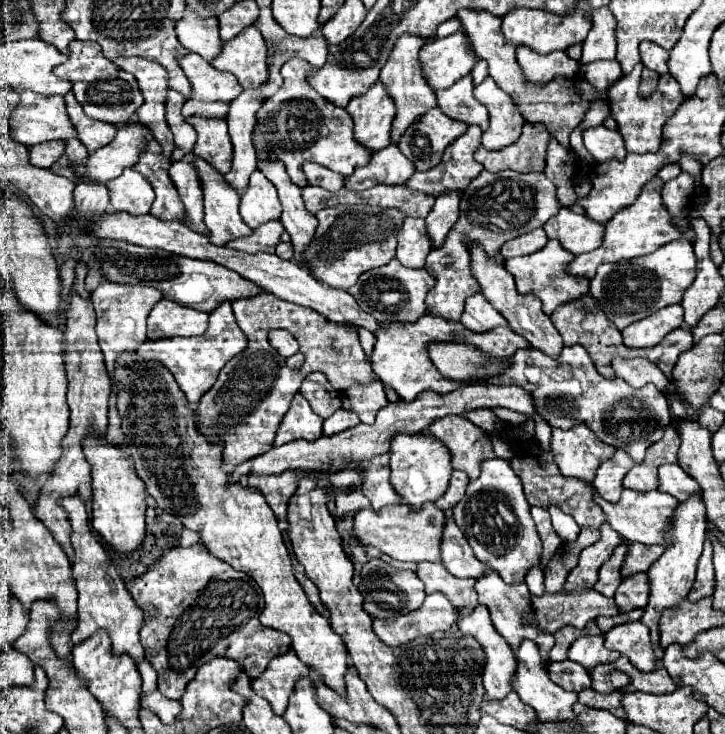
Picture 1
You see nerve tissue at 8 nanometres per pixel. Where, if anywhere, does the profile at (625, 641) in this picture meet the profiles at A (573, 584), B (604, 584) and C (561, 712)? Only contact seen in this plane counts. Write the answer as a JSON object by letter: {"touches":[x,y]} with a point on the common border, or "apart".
{"A":"apart","B":"apart","C":"apart"}

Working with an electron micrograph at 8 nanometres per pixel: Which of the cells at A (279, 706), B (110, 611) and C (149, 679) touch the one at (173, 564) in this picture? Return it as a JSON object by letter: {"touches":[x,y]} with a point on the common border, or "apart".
{"A":{"touches":[269,662]},"B":{"touches":[140,638]},"C":{"touches":[154,670]}}

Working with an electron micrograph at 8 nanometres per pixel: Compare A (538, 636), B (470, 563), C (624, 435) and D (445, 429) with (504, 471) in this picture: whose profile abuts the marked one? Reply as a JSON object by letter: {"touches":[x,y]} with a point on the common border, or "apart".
{"A":{"touches":[501,576]},"B":{"touches":[468,543]},"C":"apart","D":{"touches":[480,466]}}

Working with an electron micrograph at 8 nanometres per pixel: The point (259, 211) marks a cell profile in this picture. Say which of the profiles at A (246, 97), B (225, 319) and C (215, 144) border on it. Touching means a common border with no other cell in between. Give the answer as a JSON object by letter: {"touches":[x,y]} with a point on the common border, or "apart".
{"A":{"touches":[248,182]},"B":"apart","C":"apart"}

